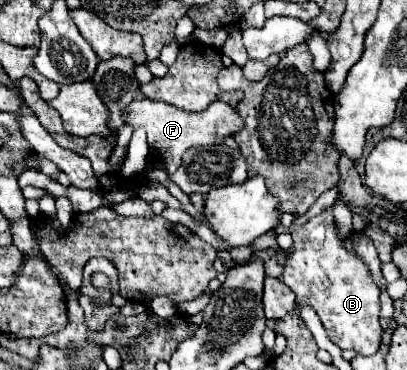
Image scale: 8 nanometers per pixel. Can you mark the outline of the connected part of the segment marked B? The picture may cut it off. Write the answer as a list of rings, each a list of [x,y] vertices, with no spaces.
[[[326,210],[320,216],[312,218],[310,222],[306,222],[302,228],[292,232],[294,238],[294,248],[286,260],[286,268],[284,268],[284,284],[292,288],[292,292],[296,292],[296,300],[298,304],[308,304],[316,310],[318,318],[322,320],[330,340],[340,346],[342,350],[356,350],[358,354],[376,354],[380,348],[380,336],[382,336],[382,328],[378,322],[378,314],[380,314],[380,290],[374,286],[370,272],[366,272],[366,264],[352,252],[346,252],[342,246],[342,240],[338,238],[336,232],[336,224],[334,224],[334,216]]]

